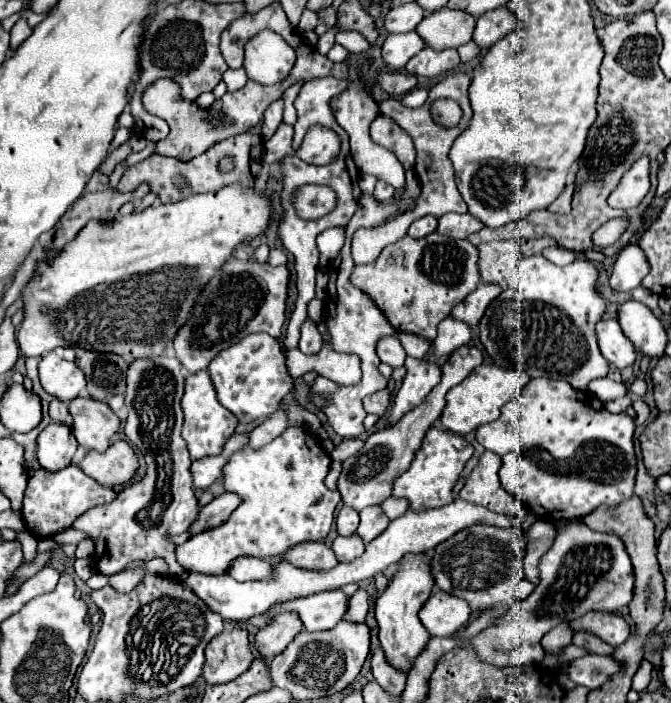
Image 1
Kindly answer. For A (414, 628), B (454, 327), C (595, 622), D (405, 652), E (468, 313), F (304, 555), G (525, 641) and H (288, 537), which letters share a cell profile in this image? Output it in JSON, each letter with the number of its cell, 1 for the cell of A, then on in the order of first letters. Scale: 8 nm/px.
{"A":1,"B":2,"C":3,"D":1,"E":4,"F":5,"G":6,"H":7}

